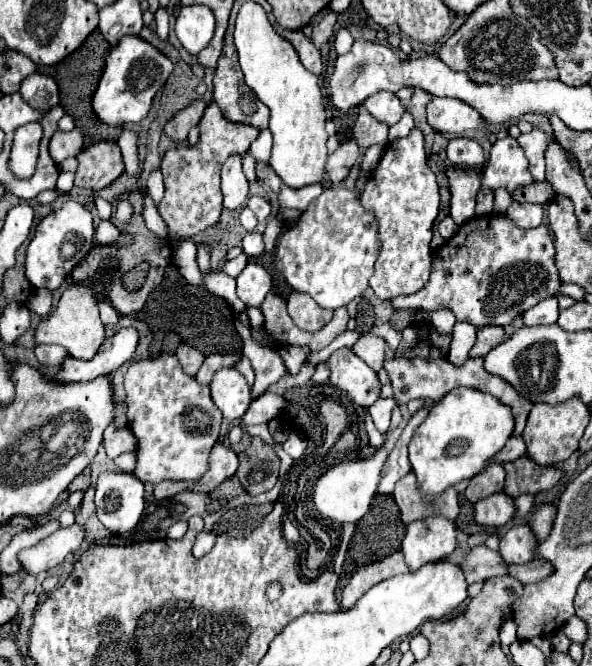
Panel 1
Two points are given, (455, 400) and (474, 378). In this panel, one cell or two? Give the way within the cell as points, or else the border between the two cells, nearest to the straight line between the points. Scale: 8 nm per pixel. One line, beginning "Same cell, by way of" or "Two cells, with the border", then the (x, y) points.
Two cells, with the border (431, 403), (439, 401), (446, 393), (458, 387), (469, 387), (470, 389), (477, 389), (485, 394), (493, 395), (493, 398), (498, 399), (504, 405)

